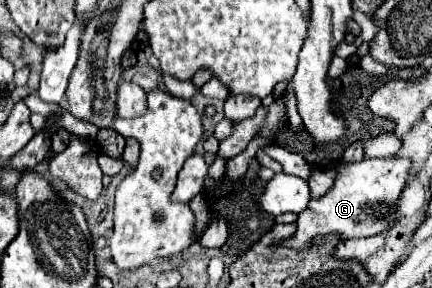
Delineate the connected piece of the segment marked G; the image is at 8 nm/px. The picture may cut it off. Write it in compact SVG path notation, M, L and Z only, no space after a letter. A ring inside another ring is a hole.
M391 157L391 159L365 159L361 163L343 161L337 169L333 187L321 199L311 199L307 209L299 213L297 231L285 245L293 249L307 247L313 237L339 233L343 239L359 239L381 235L395 223L397 201L405 189L407 175L411 171L411 159ZM383 221L383 223L379 223Z

